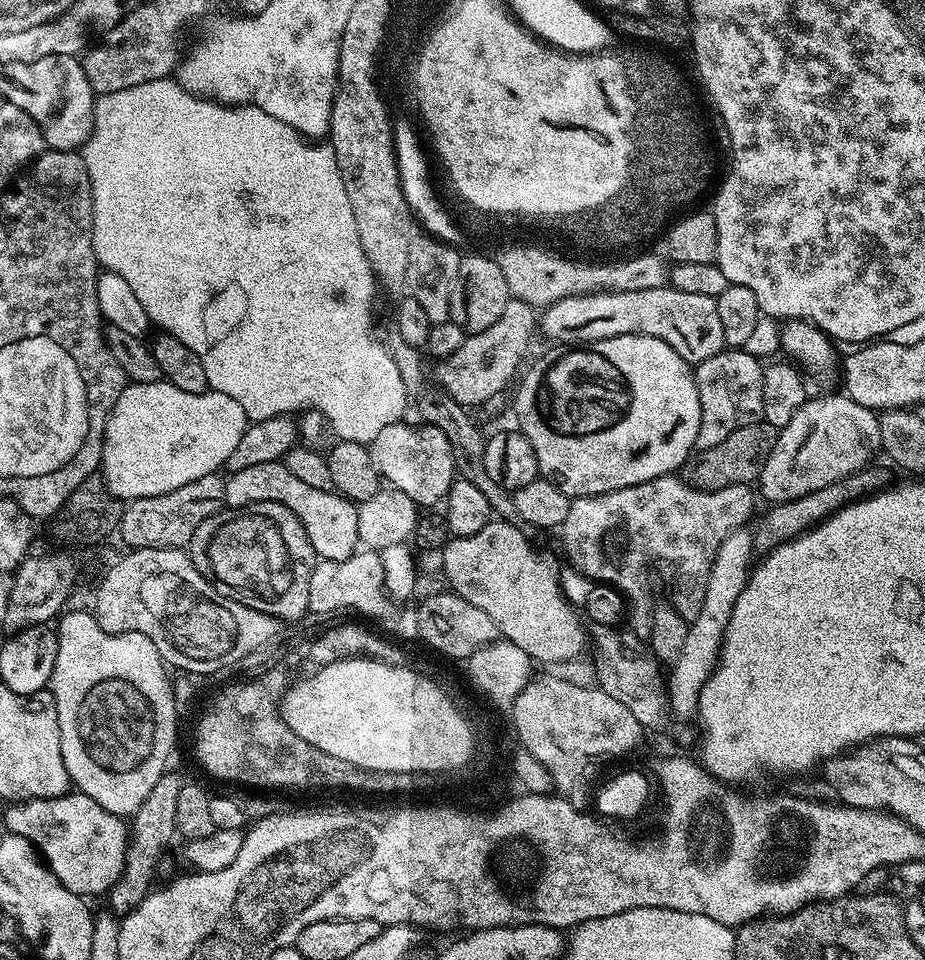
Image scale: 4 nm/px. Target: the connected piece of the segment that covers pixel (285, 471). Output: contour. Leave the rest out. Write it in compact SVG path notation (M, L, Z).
M262 462L258 466L246 466L246 470L231 473L225 479L225 505L229 508L241 508L254 502L278 502L290 509L302 522L310 546L314 546L320 560L345 560L350 558L360 544L358 538L358 507L353 501L333 490L314 490L306 486L282 462Z

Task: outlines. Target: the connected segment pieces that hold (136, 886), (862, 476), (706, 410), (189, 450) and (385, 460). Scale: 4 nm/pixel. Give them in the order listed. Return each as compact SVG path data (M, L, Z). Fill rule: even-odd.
M173 770L165 771L158 782L154 782L154 790L146 794L146 802L130 820L130 835L128 837L128 853L124 863L124 872L118 878L118 882L106 894L109 907L117 917L123 918L130 910L142 902L154 887L152 878L156 874L156 866L160 862L160 854L167 848L172 839L177 839L176 823L174 822L174 805L178 803L178 790L182 783L182 777Z
M869 466L854 475L848 476L844 480L831 483L830 486L823 487L822 490L814 490L814 494L806 494L797 500L791 500L785 504L771 505L768 513L755 521L756 528L754 532L754 548L757 553L767 554L779 544L785 544L787 540L793 540L795 536L801 536L814 524L819 524L827 515L836 511L836 509L851 503L856 499L861 499L865 495L871 495L885 487L888 483L888 474L886 471Z
M725 350L706 358L701 364L695 365L696 385L698 386L698 402L700 403L700 421L698 422L698 438L696 439L696 448L699 450L710 450L710 446L718 446L718 442L726 442L726 437L734 434L734 430L742 430L754 422L762 419L764 411L762 410L762 382L764 381L765 365L759 359L744 352L743 350Z
M169 380L125 383L105 424L99 471L113 496L121 502L170 494L202 474L220 472L249 426L248 416L221 392L190 394Z
M403 420L386 426L372 440L370 451L381 477L391 487L402 490L417 507L432 508L447 497L449 486L456 478L452 448L438 428L422 422L408 423Z

